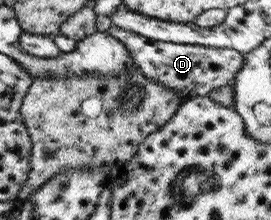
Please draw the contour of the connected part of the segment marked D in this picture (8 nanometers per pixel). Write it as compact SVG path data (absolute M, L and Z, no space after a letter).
M112 23L106 33L125 46L127 54L133 58L138 70L146 78L173 87L177 95L183 95L185 100L194 96L205 96L209 91L229 83L243 66L243 54L233 49L147 40L145 36L121 30Z

